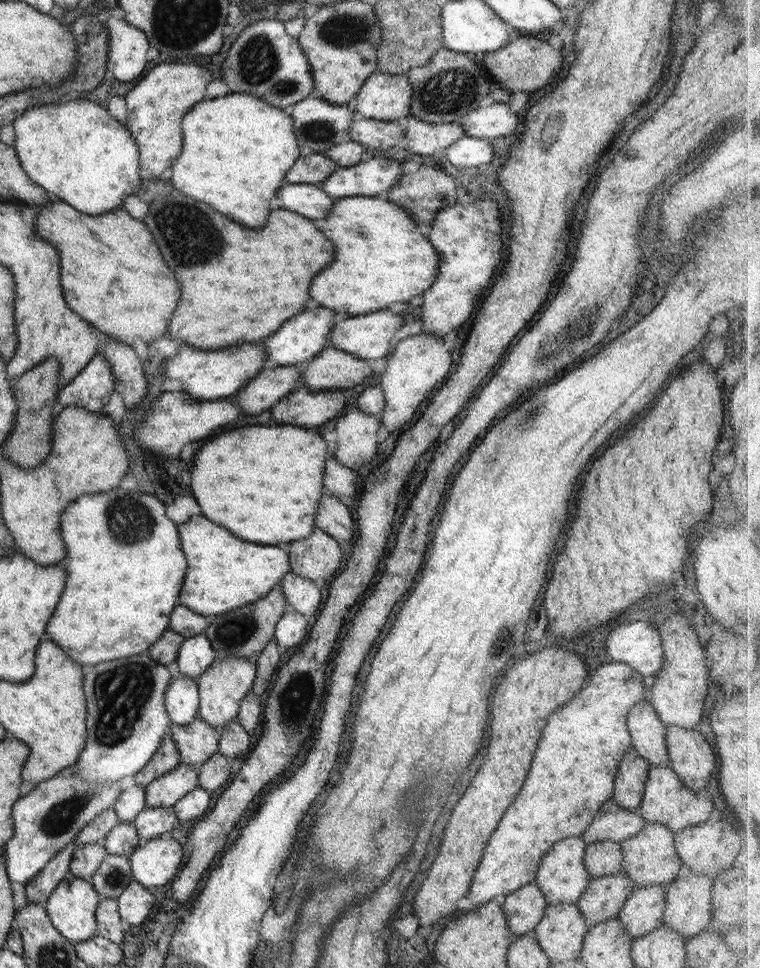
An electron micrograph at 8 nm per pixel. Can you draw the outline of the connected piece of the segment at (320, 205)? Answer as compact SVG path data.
M292 184L282 186L282 190L276 194L280 200L280 208L298 212L300 216L306 216L310 220L324 218L336 199L330 198L320 185Z

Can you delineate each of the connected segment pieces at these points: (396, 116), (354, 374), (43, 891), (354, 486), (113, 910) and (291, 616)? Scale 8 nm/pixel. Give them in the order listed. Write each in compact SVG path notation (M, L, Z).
M374 72L349 102L358 117L399 121L410 115L413 88L408 77Z
M326 346L316 357L303 364L301 372L301 386L314 391L328 389L346 392L375 373L362 358L332 346Z
M76 841L64 845L64 848L45 864L41 872L25 884L27 904L44 904L48 900L54 889L64 880L64 876L69 874L72 854L76 847Z
M328 457L324 466L324 486L326 493L349 503L357 496L360 478L354 469L342 466L336 457Z
M102 898L95 910L97 922L96 936L102 936L119 944L124 940L122 919L118 912L118 899Z
M288 603L286 611L282 613L282 617L276 623L273 637L280 646L286 646L286 648L296 646L308 636L307 628L310 623L310 618L306 618L306 615L296 611Z

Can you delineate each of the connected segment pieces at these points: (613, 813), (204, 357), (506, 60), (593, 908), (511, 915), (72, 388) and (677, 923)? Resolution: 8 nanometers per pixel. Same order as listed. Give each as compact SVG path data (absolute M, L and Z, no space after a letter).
M610 799L600 808L592 825L588 826L581 836L586 844L604 840L621 843L627 838L636 836L646 825L645 819L637 810L629 812Z
M182 344L178 348L178 354L170 360L162 361L160 368L164 370L167 378L178 380L182 384L181 391L190 394L192 399L216 401L236 395L247 387L252 376L256 376L264 367L270 365L268 354L264 354L264 350L260 350L258 346L252 346L252 344L238 344L238 346L224 348L224 350L214 350L214 352L196 350L188 344Z
M524 34L522 38L513 36L512 40L501 49L485 53L482 56L482 62L479 63L494 78L494 82L498 82L502 88L512 90L512 92L530 92L530 90L542 88L554 80L554 76L562 67L560 54L561 51L548 43L546 35L540 37Z
M624 873L599 876L588 882L588 889L576 905L589 927L612 919L622 910L626 898L635 890L634 881Z
M536 881L508 894L502 909L508 919L508 929L515 937L532 932L542 920L548 901Z
M102 354L86 364L82 372L60 388L58 403L64 407L81 407L88 412L102 412L114 388L114 374Z
M682 865L676 878L666 883L667 892L663 912L663 924L672 928L673 931L680 932L680 935L686 937L696 936L702 930L708 928L712 920L712 877L708 875L698 875Z

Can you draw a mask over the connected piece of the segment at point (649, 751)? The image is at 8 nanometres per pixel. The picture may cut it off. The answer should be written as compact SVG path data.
M646 699L636 703L628 712L628 728L632 734L631 742L639 756L651 766L667 766L669 754L666 746L667 726L658 719L654 705Z

